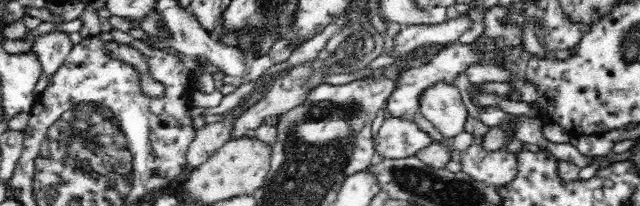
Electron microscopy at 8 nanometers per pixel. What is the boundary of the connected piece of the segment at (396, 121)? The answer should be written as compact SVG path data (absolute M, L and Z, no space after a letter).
M387 115L383 126L373 136L373 154L376 160L409 158L431 140L412 120Z

